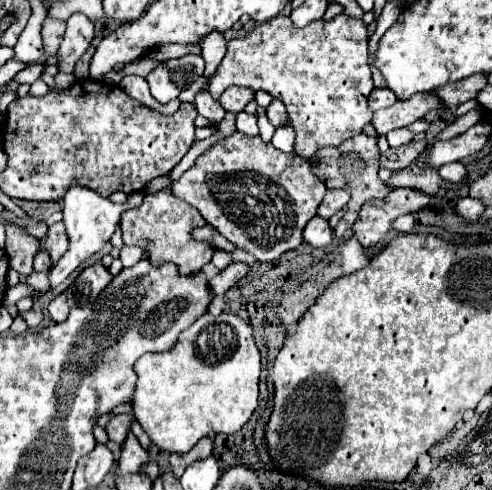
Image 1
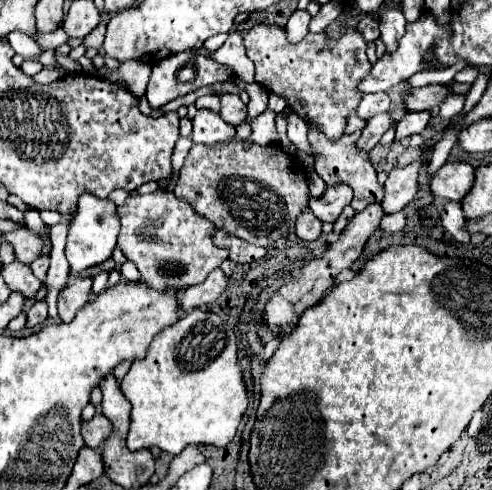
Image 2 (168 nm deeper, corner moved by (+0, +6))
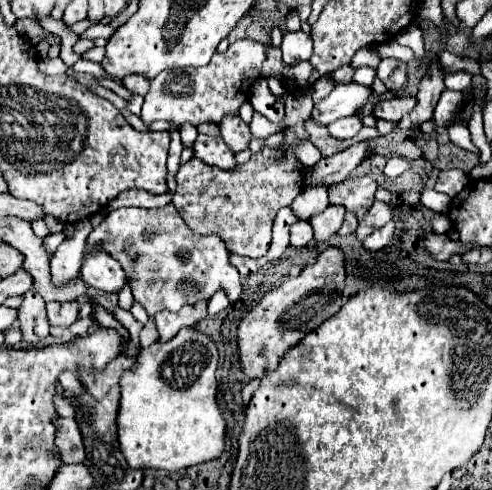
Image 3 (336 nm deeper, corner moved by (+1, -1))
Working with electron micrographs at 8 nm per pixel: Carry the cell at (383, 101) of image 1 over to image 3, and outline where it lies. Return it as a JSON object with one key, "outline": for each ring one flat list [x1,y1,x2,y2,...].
{"outline":[[349,115,349,117,343,117,343,119,337,119,335,123,327,125,327,129,331,131,333,137,337,139,347,139,347,137,353,137,357,135,357,131,363,127,363,121,359,115]]}

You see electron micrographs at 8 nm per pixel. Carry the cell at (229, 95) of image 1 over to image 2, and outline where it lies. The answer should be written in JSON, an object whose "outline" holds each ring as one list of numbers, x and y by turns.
{"outline":[[224,94,224,98,220,98,220,100,222,100,220,116,224,118,224,122,234,124,234,128,236,128,236,126,240,126,240,124,244,124,248,120,246,106,236,94]]}

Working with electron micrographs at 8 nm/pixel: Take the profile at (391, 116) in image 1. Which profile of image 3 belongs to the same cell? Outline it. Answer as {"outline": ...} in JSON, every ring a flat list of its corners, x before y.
{"outline":[[367,141,355,143,347,147,341,153,335,153,333,157,323,157,315,167,313,167,313,181,311,185,323,181,325,185,339,183,347,179,347,175,367,157]]}

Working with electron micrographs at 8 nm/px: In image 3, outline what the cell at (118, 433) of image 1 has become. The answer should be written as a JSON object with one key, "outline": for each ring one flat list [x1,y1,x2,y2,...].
{"outline":[[59,419,59,431,57,431,55,443,63,455,63,463,83,463,85,461,83,435,75,419]]}

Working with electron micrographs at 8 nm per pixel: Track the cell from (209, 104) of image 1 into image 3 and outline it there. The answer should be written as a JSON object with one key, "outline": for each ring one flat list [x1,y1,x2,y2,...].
{"outline":[[199,135,195,141,195,157,205,161,207,165,217,165,221,169,231,169,235,167,233,153,229,147,223,143,221,137,211,137,211,135]]}

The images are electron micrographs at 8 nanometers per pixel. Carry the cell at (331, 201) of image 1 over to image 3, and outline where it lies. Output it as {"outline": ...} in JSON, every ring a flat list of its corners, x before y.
{"outline":[[329,205,325,211,313,215,309,219,309,223,315,231,315,239,317,241,329,241,339,231,339,227,343,223,343,215,345,215,343,205]]}

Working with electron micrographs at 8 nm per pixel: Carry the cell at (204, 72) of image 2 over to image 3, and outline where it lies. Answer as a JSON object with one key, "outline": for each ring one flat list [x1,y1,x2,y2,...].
{"outline":[[241,39,229,45,225,53,215,53,213,59,203,67,167,69,151,79,151,89,145,95,141,109,143,123,151,121,173,121,183,125,185,121,199,125,201,121,219,123,223,115,237,113,239,105,249,99,249,89,259,79,259,67,265,59,265,45,249,39]]}

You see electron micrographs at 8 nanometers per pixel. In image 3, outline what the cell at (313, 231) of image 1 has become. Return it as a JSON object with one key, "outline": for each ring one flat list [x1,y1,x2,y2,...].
{"outline":[[297,221,291,225,291,245,293,247,307,247,313,239,313,231,309,221]]}

